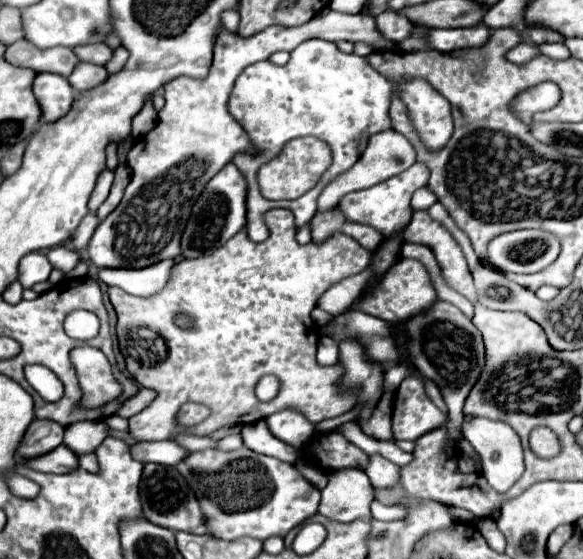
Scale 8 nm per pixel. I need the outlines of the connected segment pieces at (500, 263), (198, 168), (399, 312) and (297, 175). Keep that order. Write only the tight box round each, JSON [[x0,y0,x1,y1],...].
[[488,230,560,274],[88,8,396,268],[356,258,438,322],[258,138,330,200]]

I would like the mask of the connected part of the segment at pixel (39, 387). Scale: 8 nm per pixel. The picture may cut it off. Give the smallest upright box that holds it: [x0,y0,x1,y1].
[24,364,64,402]

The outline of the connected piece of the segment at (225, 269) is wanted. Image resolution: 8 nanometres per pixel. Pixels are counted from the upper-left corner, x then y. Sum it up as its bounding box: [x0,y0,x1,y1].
[108,208,382,442]

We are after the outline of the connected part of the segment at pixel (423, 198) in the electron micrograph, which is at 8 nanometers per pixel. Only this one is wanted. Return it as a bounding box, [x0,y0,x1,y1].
[412,186,436,210]

